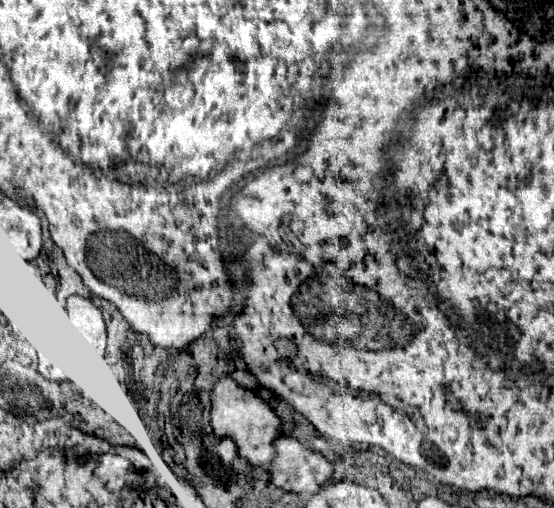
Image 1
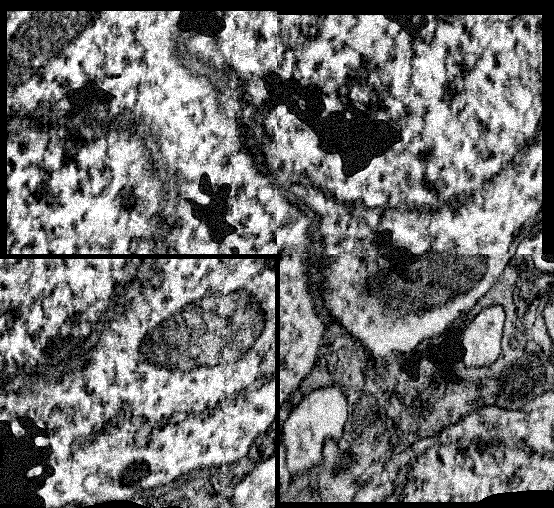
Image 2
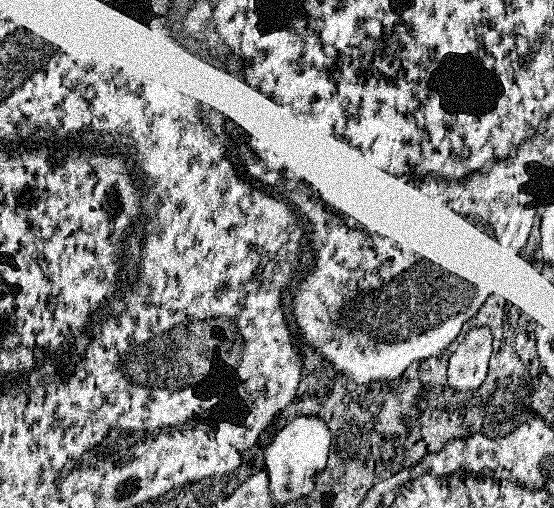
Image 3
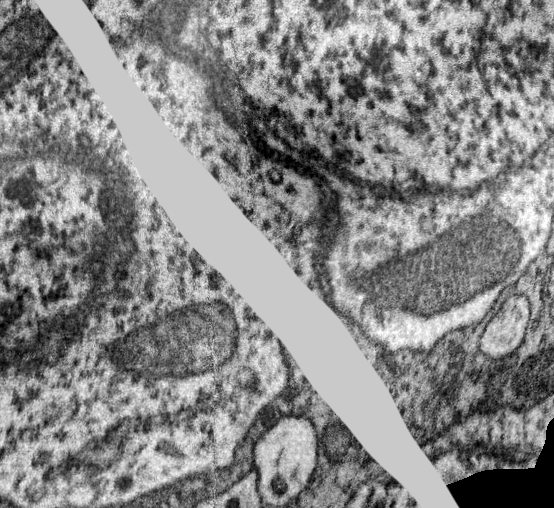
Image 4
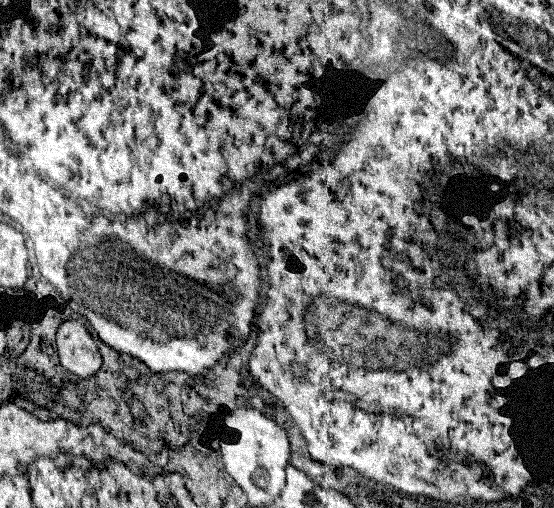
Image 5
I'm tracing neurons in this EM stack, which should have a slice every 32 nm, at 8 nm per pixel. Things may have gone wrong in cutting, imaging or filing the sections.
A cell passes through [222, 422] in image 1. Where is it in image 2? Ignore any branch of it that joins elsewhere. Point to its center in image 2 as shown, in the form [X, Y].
[319, 418]

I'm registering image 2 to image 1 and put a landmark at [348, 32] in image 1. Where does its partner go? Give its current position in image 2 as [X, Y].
[220, 48]

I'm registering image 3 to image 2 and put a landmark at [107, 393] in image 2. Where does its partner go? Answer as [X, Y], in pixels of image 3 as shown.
[98, 407]

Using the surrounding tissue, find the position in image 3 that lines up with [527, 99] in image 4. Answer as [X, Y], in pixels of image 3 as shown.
[519, 94]

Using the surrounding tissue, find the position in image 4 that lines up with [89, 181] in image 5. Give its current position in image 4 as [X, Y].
[491, 163]

